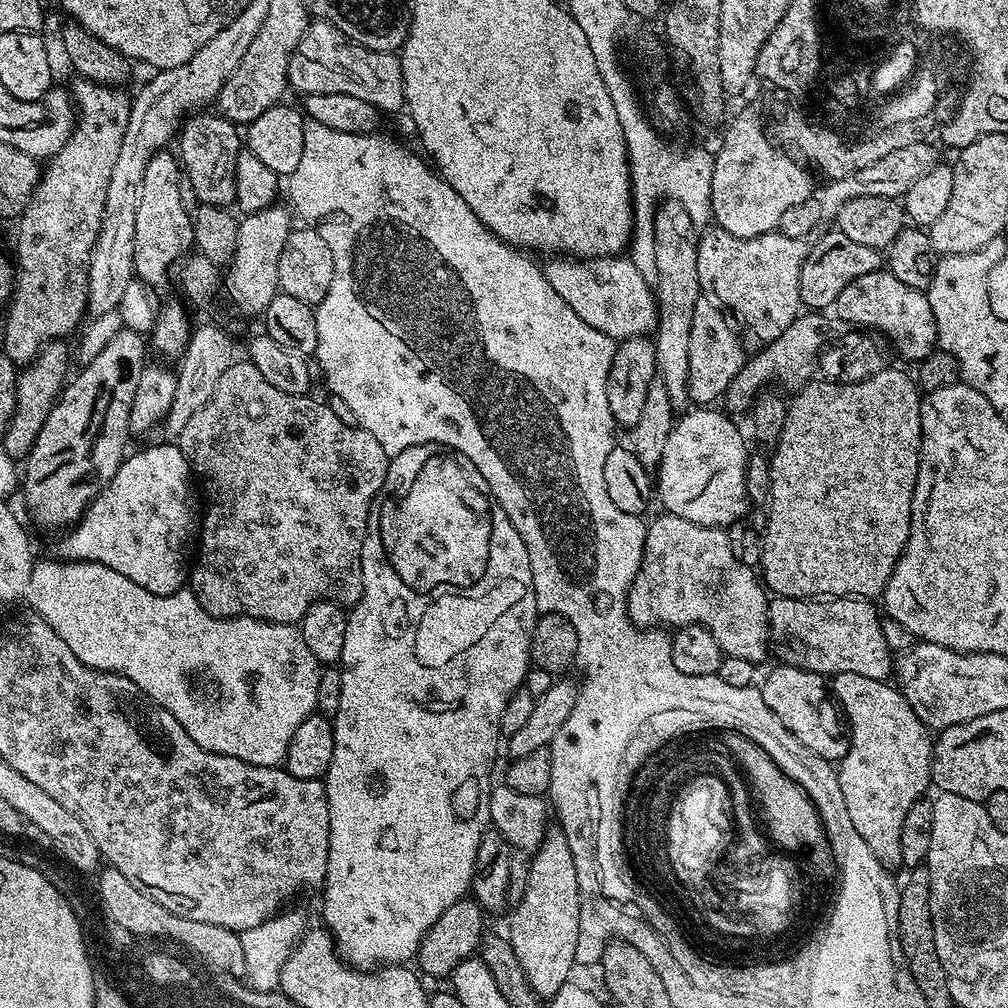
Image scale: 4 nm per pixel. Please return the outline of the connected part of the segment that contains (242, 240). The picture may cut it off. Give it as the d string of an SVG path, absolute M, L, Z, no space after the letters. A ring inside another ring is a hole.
M273 206L245 215L239 221L238 246L226 268L222 284L236 308L246 315L262 314L266 306L278 295L280 279L278 278L278 258L288 241L288 235L294 230L294 216L287 207Z

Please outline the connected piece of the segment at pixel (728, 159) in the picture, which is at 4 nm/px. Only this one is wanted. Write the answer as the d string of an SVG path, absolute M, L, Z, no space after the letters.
M748 108L730 120L720 140L720 149L714 152L712 188L708 192L710 216L716 219L715 227L734 234L734 238L758 238L777 231L778 221L788 207L813 199L813 173L795 155L773 143L765 121L764 124L760 121L754 109Z

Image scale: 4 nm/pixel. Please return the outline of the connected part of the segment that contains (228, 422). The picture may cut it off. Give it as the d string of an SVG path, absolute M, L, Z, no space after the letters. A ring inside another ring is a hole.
M247 358L237 359L222 374L218 386L214 386L214 394L210 394L210 402L182 426L178 437L178 447L188 459L193 477L204 487L204 496L208 499L208 509L202 512L202 527L198 532L198 556L200 561L190 568L190 591L195 594L205 610L211 616L249 616L255 620L265 620L275 624L299 625L300 620L319 600L333 600L341 606L355 606L362 598L362 546L364 535L368 529L368 511L372 499L380 492L382 482L386 478L389 457L382 450L378 438L362 427L352 427L338 418L331 406L323 399L312 400L311 395L295 396L286 394L286 390L278 390L278 386L270 386L258 366L254 366Z

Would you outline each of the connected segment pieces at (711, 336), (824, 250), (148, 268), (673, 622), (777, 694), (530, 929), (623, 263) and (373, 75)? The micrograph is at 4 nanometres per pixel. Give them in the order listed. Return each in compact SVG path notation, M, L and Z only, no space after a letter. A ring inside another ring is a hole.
M701 298L694 306L694 326L690 326L690 366L688 367L688 398L693 405L715 405L717 403L715 400L719 401L723 397L732 379L742 370L746 351L744 352L743 346L740 345L731 323L733 324L733 321L725 315L721 305L711 299Z
M839 230L831 231L826 233L817 244L813 243L809 247L808 256L802 262L802 274L798 278L798 290L800 291L801 305L808 310L831 309L836 303L838 294L842 294L842 290L846 290L846 286L850 286L850 282L854 282L854 278L862 278L862 274L878 272L882 268L881 249L874 246L861 246L859 242L853 242L851 238L846 238L846 234L842 234Z
M171 151L156 152L154 158L150 158L150 164L146 166L146 174L142 178L142 194L138 202L138 222L134 222L134 266L135 275L149 286L160 284L168 276L172 263L187 257L194 248L194 230L192 229L192 217L182 206L180 197L180 177L182 165Z
M660 514L653 524L647 525L644 533L644 557L638 574L628 587L628 619L637 628L645 630L657 626L675 630L688 624L697 624L710 630L710 634L714 634L714 642L718 642L724 656L746 658L746 662L757 666L763 665L763 660L770 656L768 634L770 596L761 577L757 573L755 576L752 572L755 571L749 565L734 558L734 550L730 546L730 538L725 529L702 526L686 522L686 518Z
M781 663L780 668L776 668L768 677L764 684L759 685L762 698L766 698L766 706L774 710L774 714L781 720L782 726L802 742L802 746L809 748L814 754L833 762L844 759L848 753L849 741L840 736L835 736L828 729L828 724L824 721L824 688L826 692L825 677L819 676L816 672L796 668L792 664Z
M549 827L544 841L531 853L528 861L528 877L526 878L526 894L522 894L522 902L511 909L512 917L508 920L506 938L514 950L515 957L522 964L522 970L530 982L530 986L541 998L550 998L562 990L564 984L573 979L572 967L577 967L575 946L578 941L578 910L580 909L580 891L578 890L578 870L574 870L574 854L570 854L570 845L563 827Z
M596 256L593 260L583 258L552 258L542 271L546 282L554 286L558 298L566 302L586 326L594 326L602 334L617 342L629 336L648 336L655 333L656 294L653 285L634 266L630 258L620 256Z
M319 18L309 23L306 34L302 34L302 42L298 42L288 59L288 83L300 94L350 94L350 98L362 98L362 102L370 102L384 114L405 107L404 75L399 55L375 52L347 40L333 24Z

